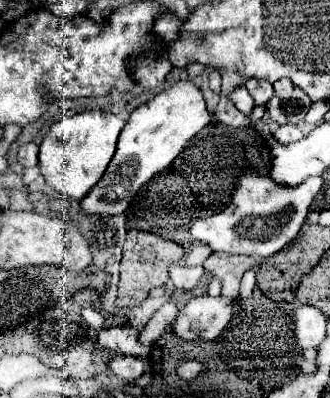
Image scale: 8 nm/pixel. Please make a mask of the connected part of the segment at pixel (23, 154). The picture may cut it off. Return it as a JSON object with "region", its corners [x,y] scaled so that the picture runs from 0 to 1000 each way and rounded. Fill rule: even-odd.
{"region":[[[94,354],[94,359],[76,359],[58,369],[52,399],[70,420],[100,420],[100,415],[112,415],[112,384],[118,384],[118,364],[106,354]]]}

